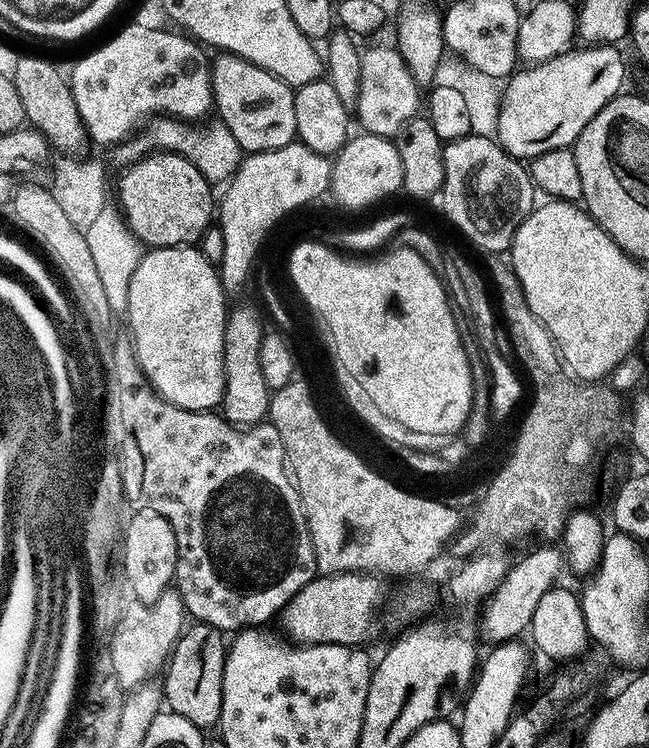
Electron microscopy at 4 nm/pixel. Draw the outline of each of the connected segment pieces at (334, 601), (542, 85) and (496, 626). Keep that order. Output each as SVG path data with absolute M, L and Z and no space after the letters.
M333 572L331 574L317 575L284 607L284 611L278 617L278 624L284 627L283 635L289 641L297 644L350 644L363 645L363 640L372 636L376 628L376 615L384 604L384 584L379 575L367 572Z
M610 44L576 46L541 64L513 71L504 85L494 135L500 147L521 162L546 154L546 150L572 148L582 130L586 130L586 122L590 122L606 102L621 95L624 60L618 49Z
M542 546L522 557L517 564L509 567L508 573L502 578L502 582L496 591L483 601L484 613L480 616L480 632L489 640L489 645L503 644L505 640L515 640L523 637L532 627L534 609L542 594L550 590L557 583L560 576L560 567L565 567L565 557L561 549L556 546Z

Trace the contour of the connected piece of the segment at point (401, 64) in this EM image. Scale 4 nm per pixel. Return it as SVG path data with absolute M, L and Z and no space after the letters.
M395 47L372 48L361 58L361 92L358 94L355 115L360 115L360 128L370 135L395 137L422 108L422 89L416 85L406 62Z

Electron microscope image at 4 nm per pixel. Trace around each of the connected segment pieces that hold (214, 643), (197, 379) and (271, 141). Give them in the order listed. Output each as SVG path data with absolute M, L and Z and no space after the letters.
M196 622L191 626L185 627L180 633L166 661L162 696L171 711L182 714L182 718L194 722L196 728L208 730L211 724L213 727L220 722L226 636L219 628L209 624Z
M181 246L179 248L154 248L143 253L141 262L133 272L129 284L129 308L126 315L127 327L132 334L136 347L137 361L141 370L151 381L151 385L160 393L161 398L170 401L178 408L185 408L191 412L207 412L215 409L224 399L224 321L226 319L226 293L220 284L220 273L217 265L212 264L196 246Z
M221 53L211 61L212 102L215 115L233 134L243 153L276 150L295 141L295 91L276 75L238 55Z

